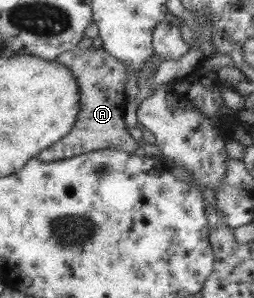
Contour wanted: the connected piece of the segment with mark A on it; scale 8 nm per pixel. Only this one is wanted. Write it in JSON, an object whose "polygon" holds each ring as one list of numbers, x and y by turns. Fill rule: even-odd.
{"polygon":[[102,47,74,48,71,51,62,52,53,61,66,65,77,77,82,102,79,104,78,120,72,130,36,158,39,161,50,162,105,148,115,148,128,154,139,148,125,129,123,122,124,107,127,103,123,91,127,82,124,64,107,54]]}

